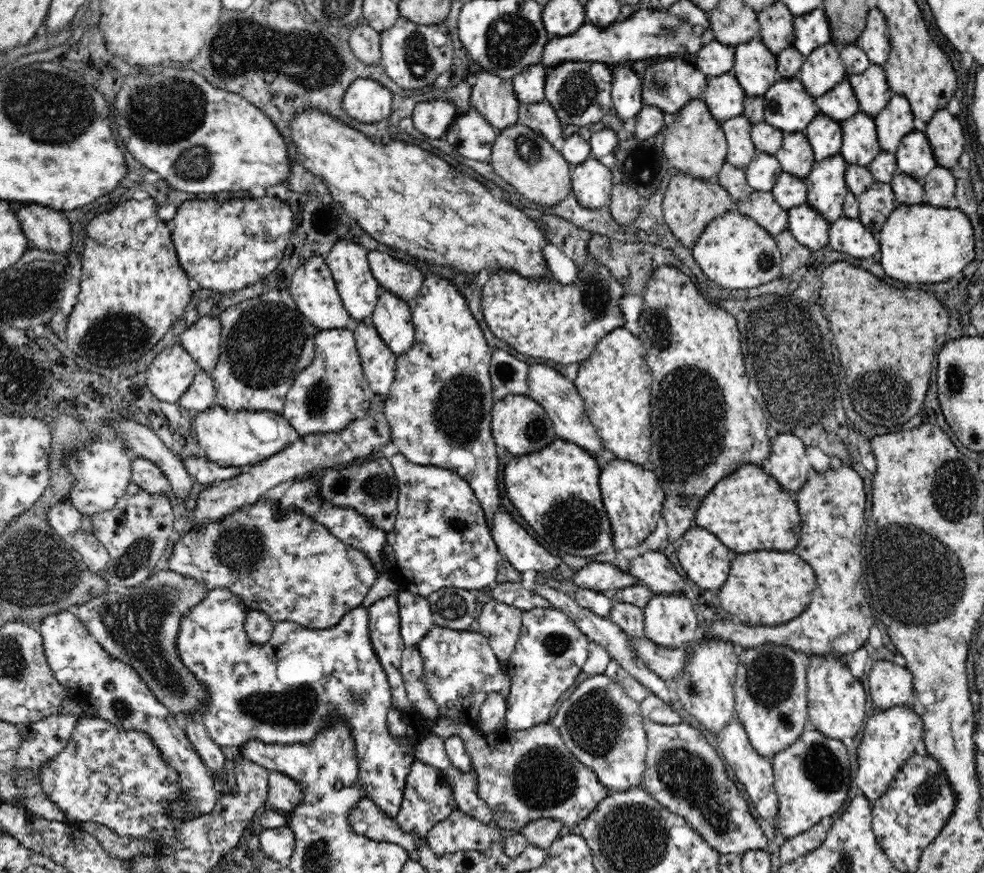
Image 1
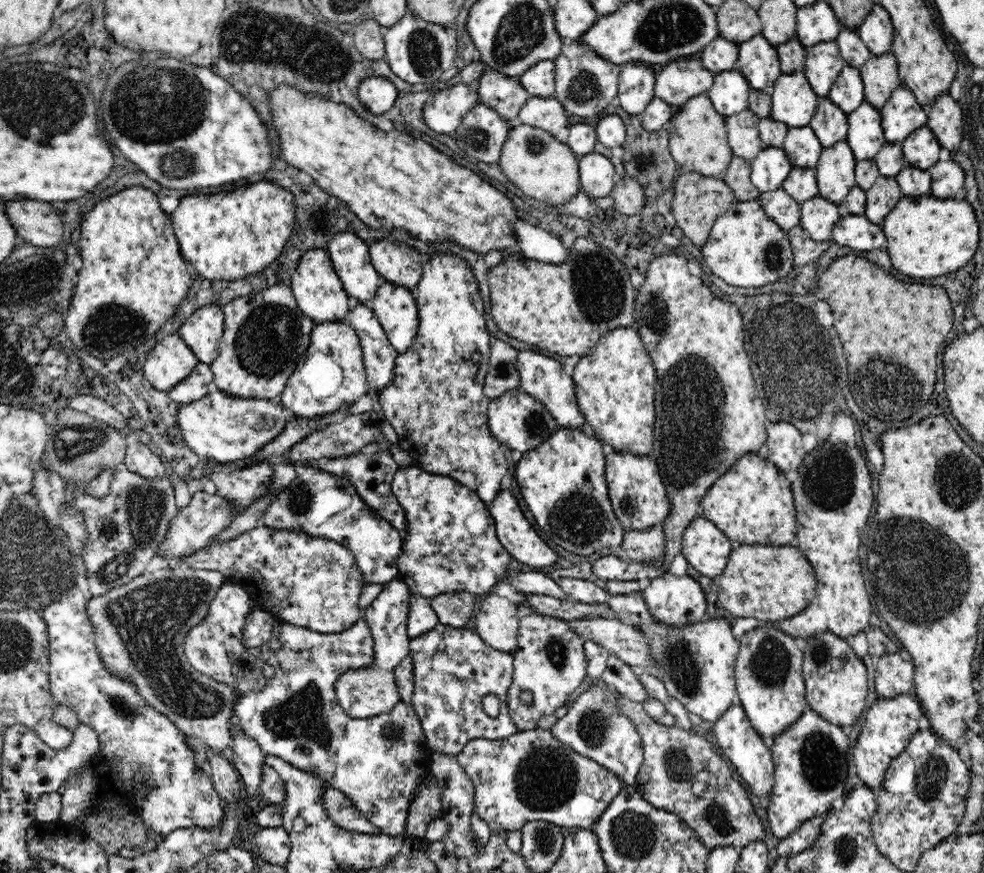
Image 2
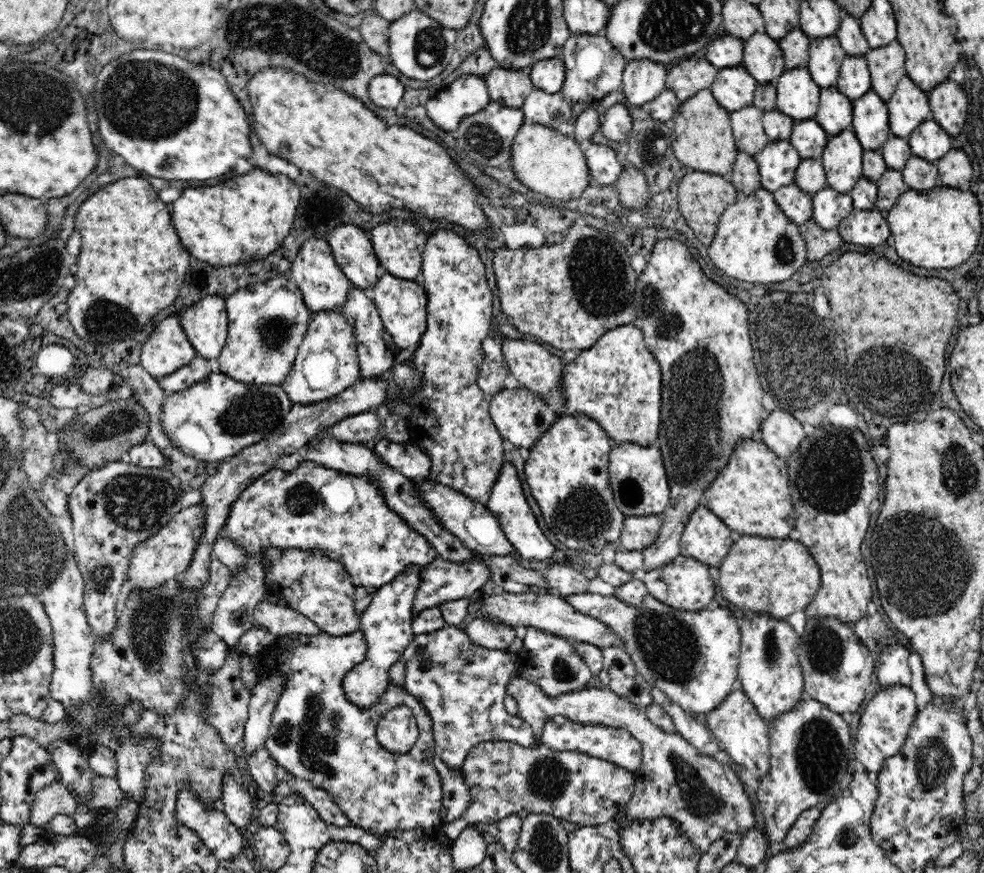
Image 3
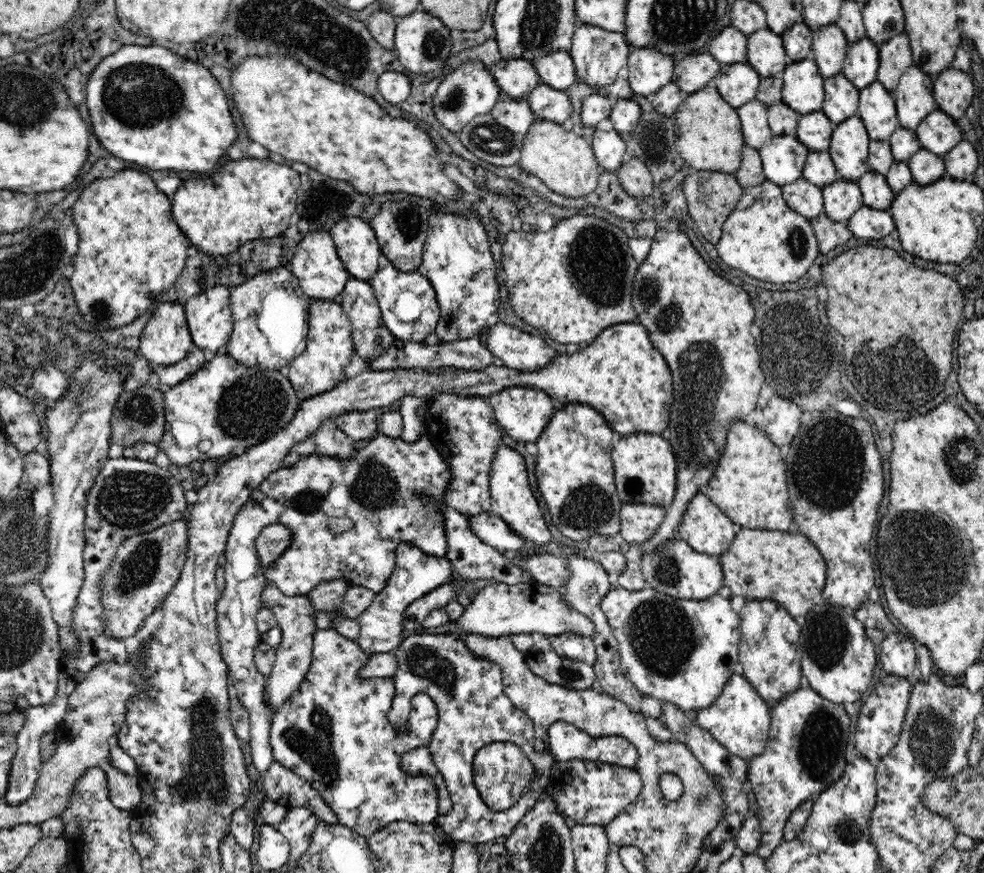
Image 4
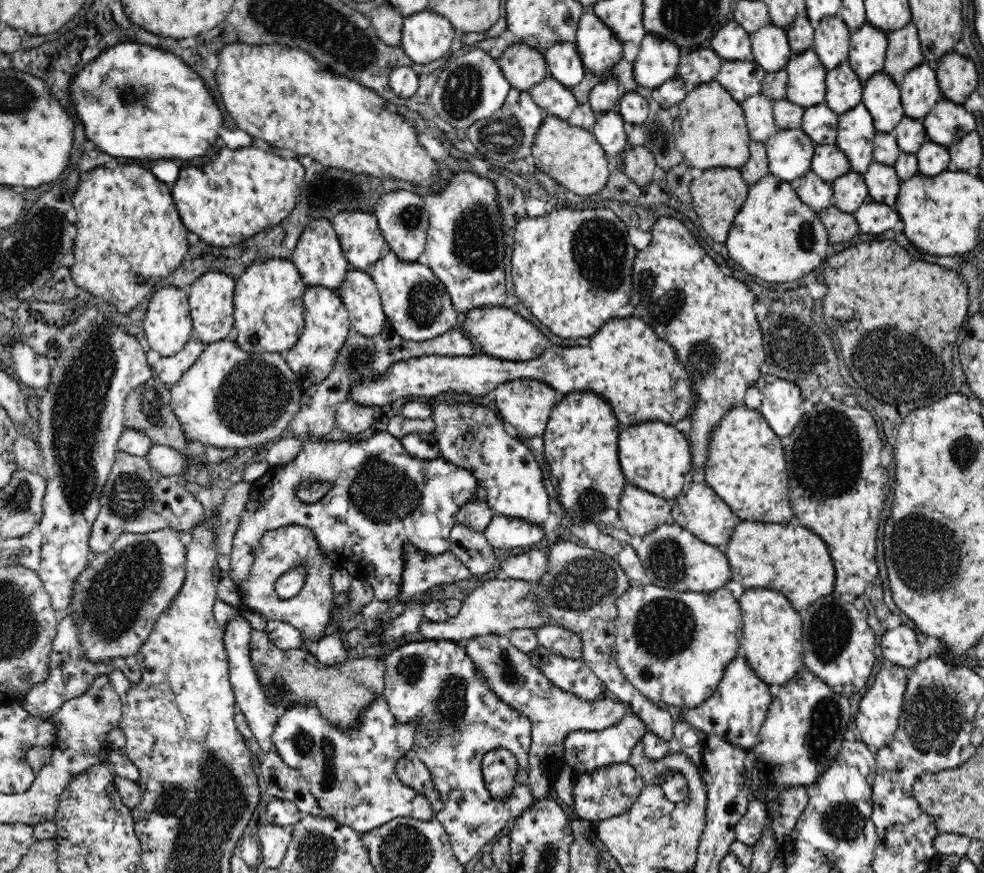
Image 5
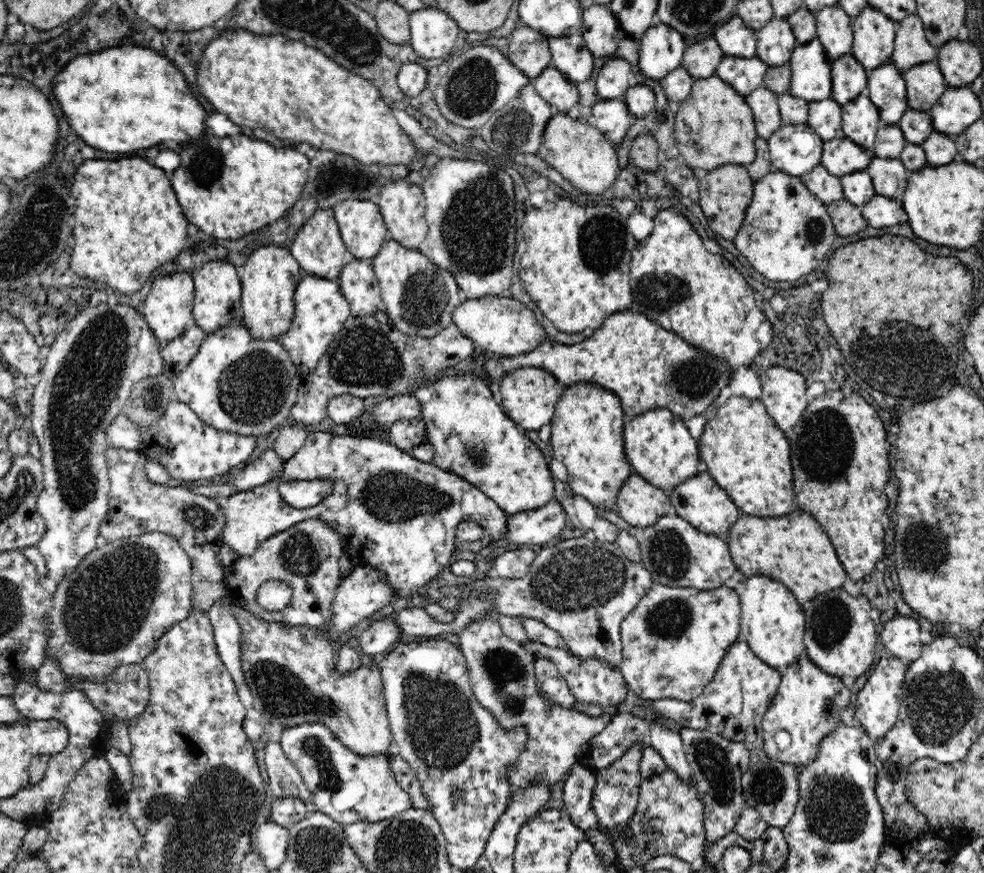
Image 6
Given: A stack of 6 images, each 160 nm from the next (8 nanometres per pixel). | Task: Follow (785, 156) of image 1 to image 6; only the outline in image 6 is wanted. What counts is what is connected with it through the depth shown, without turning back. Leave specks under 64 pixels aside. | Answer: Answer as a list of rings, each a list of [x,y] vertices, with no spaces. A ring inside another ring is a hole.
[[[834,99],[813,101],[809,103],[806,124],[816,131],[823,141],[842,137],[842,106]]]

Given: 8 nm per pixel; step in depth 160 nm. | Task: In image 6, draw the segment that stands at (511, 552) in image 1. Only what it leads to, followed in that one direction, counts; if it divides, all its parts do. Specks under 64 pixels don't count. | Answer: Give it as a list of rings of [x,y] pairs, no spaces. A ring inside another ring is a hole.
[[[480,377],[444,378],[414,391],[420,401],[426,440],[434,445],[432,464],[455,472],[491,498],[508,516],[536,510],[554,499],[554,482],[546,458],[536,444],[494,402]]]

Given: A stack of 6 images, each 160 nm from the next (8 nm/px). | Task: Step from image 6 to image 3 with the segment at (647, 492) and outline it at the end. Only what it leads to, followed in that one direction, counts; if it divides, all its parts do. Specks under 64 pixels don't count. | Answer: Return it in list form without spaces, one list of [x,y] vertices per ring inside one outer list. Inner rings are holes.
[[[642,515],[625,517],[620,542],[627,551],[644,550],[653,545],[662,526],[659,515]]]

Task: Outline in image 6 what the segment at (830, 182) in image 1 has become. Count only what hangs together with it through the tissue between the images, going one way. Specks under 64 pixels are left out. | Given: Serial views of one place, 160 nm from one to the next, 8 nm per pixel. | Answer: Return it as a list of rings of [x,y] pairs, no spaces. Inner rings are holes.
[[[868,88],[864,89],[852,102],[842,106],[842,133],[854,144],[874,152],[875,136],[881,123],[878,108],[868,96]]]

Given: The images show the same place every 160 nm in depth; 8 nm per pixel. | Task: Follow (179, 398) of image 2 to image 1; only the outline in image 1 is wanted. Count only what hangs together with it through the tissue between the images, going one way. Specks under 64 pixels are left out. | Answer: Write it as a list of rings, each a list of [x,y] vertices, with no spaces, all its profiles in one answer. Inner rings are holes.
[[[201,369],[196,374],[193,383],[184,395],[180,397],[179,404],[193,414],[201,413],[214,406],[215,384],[207,372]]]

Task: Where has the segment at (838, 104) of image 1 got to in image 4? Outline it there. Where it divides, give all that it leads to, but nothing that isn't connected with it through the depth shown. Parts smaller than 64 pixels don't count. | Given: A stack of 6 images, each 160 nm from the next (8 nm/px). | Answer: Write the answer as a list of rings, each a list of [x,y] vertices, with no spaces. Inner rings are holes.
[[[867,36],[848,47],[842,75],[859,91],[876,81],[879,45]]]

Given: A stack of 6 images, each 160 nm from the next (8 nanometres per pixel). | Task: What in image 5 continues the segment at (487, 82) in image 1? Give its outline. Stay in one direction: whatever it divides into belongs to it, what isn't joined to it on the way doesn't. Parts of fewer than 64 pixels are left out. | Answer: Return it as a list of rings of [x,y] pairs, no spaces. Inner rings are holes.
[[[524,43],[509,46],[497,60],[510,88],[527,91],[548,74],[543,53]]]

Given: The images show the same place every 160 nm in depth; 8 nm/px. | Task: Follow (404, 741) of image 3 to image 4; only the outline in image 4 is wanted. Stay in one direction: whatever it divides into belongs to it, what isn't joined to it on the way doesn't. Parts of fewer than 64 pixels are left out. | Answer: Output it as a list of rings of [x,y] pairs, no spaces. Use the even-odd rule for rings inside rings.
[[[417,631],[412,635],[407,635],[402,644],[394,652],[397,658],[398,668],[393,676],[395,695],[391,702],[390,710],[386,714],[388,723],[392,729],[401,735],[409,729],[409,714],[411,713],[412,696],[416,694],[427,694],[437,708],[437,727],[432,735],[429,751],[440,771],[444,776],[444,781],[450,791],[453,808],[448,816],[441,815],[436,822],[443,828],[446,835],[451,838],[452,842],[468,842],[472,845],[485,844],[489,845],[495,839],[514,834],[514,827],[524,818],[524,816],[537,804],[539,798],[544,794],[547,788],[546,776],[551,774],[552,762],[555,761],[554,755],[548,750],[536,752],[535,745],[535,728],[530,717],[520,709],[516,708],[512,701],[506,696],[503,689],[502,669],[497,662],[488,660],[483,656],[478,656],[471,652],[466,646],[462,637],[457,637],[452,633],[430,634]],[[492,742],[511,742],[519,746],[523,753],[529,758],[534,769],[540,773],[540,778],[532,784],[532,790],[528,790],[522,799],[516,802],[509,810],[504,812],[491,812],[489,807],[482,801],[478,790],[475,788],[473,779],[472,760],[474,754]]]

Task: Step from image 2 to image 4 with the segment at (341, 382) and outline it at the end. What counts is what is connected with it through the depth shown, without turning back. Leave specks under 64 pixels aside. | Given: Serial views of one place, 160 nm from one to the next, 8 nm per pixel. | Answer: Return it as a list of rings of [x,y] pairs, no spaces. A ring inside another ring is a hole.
[[[313,301],[307,322],[309,330],[306,346],[285,370],[290,384],[296,391],[296,396],[300,400],[310,399],[338,386],[342,382],[341,376],[350,374],[350,360],[355,351],[350,320],[338,301]]]

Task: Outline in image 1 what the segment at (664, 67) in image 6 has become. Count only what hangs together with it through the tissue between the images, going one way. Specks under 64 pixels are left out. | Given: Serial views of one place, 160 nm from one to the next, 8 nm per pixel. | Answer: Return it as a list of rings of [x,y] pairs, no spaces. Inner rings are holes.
[[[628,66],[621,69],[614,68],[611,97],[612,112],[618,115],[622,121],[635,117],[642,104],[642,77],[636,71],[632,71]]]

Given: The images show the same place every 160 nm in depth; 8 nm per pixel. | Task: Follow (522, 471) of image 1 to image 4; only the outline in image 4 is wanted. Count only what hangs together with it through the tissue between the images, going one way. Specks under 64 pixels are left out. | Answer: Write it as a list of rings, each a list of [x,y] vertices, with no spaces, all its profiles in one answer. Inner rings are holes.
[[[572,403],[555,411],[542,435],[535,442],[538,452],[534,474],[538,482],[538,490],[546,501],[552,524],[571,541],[588,540],[596,534],[600,536],[608,534],[612,538],[621,532],[619,514],[622,503],[616,492],[611,457],[615,439],[616,434],[598,411],[588,405]]]

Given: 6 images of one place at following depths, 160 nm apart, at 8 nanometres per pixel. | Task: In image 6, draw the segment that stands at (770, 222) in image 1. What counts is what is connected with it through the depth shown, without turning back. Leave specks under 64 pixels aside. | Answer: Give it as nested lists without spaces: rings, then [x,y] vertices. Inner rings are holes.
[[[821,164],[799,177],[806,185],[806,189],[825,205],[843,199],[840,177],[830,175],[826,167]]]

